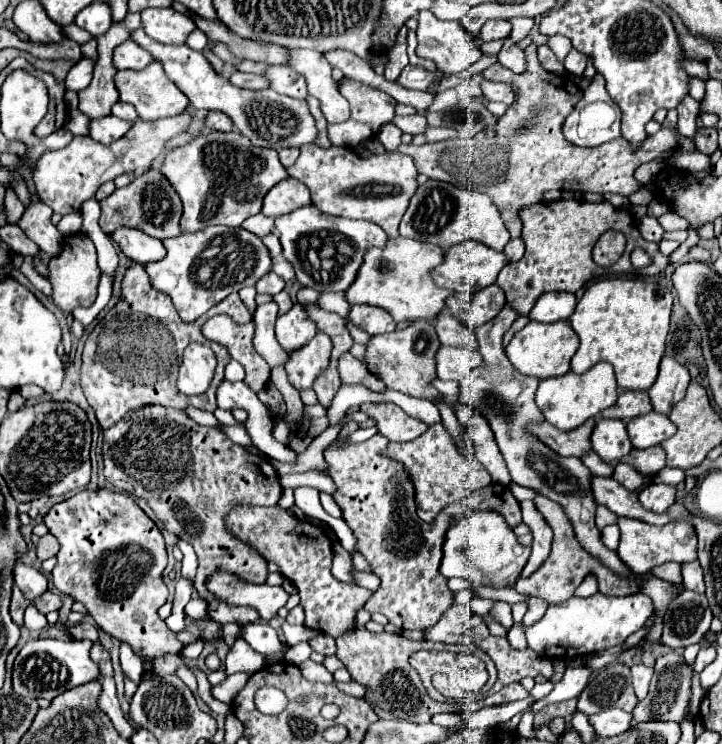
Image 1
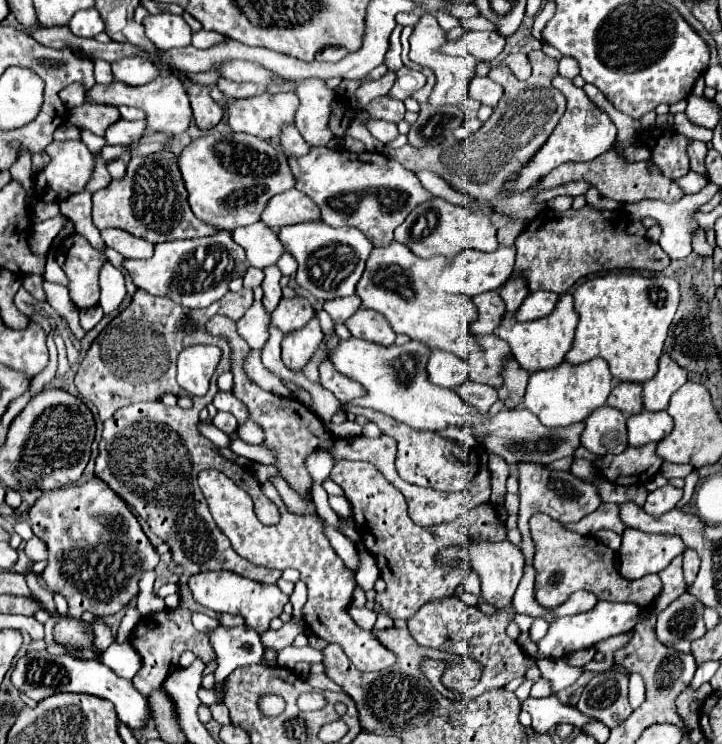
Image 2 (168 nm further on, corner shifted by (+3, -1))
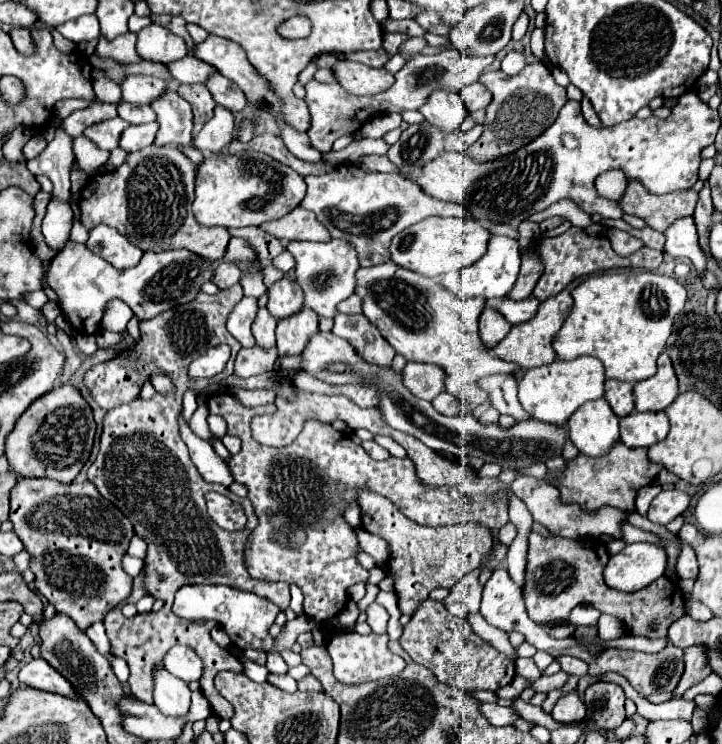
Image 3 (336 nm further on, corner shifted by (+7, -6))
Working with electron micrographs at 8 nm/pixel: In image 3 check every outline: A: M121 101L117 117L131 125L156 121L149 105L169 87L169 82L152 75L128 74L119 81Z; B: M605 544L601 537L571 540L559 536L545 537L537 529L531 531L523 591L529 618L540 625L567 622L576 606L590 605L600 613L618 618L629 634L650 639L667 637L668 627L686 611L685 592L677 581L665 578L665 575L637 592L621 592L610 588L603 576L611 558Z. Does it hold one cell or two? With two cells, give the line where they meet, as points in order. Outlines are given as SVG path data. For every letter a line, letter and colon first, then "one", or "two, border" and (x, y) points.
A: two, border (120, 101), (134, 103), (148, 105)
B: one

